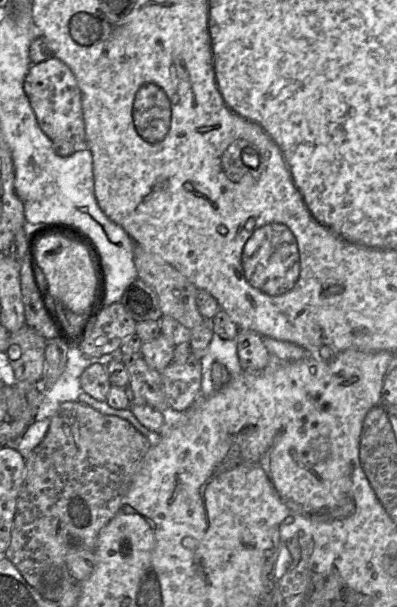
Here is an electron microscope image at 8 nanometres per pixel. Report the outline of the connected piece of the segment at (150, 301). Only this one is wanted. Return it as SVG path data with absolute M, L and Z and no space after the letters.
M138 277L125 289L120 303L135 322L159 320L163 316L154 288Z

